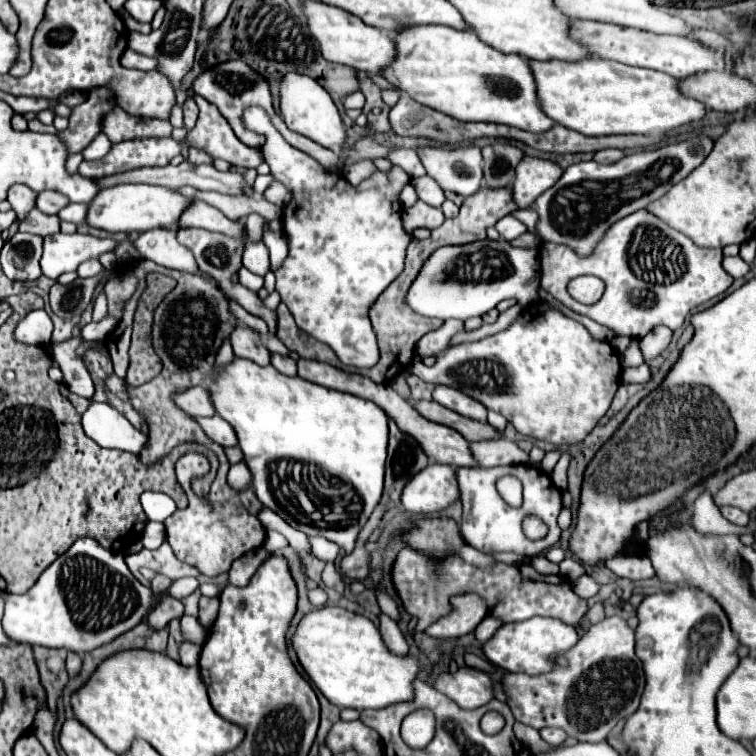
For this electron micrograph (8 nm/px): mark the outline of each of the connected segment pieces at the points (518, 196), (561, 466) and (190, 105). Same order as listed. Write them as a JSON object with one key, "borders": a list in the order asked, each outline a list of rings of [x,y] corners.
{"borders":[[[[525,156],[517,166],[517,178],[513,182],[513,202],[519,208],[529,208],[539,194],[549,190],[559,178],[563,170],[549,162],[539,158]]],[[[568,451],[563,452],[559,461],[555,465],[551,480],[560,491],[566,491],[568,488],[567,470],[570,463],[570,455]]],[[[193,98],[185,100],[185,104],[183,104],[183,116],[185,116],[183,118],[185,130],[191,130],[195,126],[195,122],[197,122],[197,116],[199,116],[199,108],[197,108],[197,104],[195,104]]]]}

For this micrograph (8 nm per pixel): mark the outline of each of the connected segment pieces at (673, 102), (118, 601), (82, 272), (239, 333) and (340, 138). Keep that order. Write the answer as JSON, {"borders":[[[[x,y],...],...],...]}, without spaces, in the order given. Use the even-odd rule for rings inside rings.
{"borders":[[[[585,58],[583,62],[531,62],[533,76],[537,78],[537,90],[541,96],[541,104],[549,118],[557,124],[571,128],[575,132],[587,136],[611,136],[611,134],[653,134],[653,132],[669,132],[683,124],[699,122],[707,116],[709,108],[687,96],[681,90],[681,82],[665,72],[647,70],[647,68],[633,68],[611,60],[601,58]]],[[[83,536],[83,538],[75,540],[73,546],[71,546],[63,556],[59,556],[59,558],[39,576],[39,580],[35,582],[33,588],[29,588],[29,590],[27,590],[25,594],[21,594],[21,596],[15,596],[15,594],[7,594],[7,596],[5,596],[3,630],[5,630],[5,634],[7,634],[13,642],[17,642],[17,644],[31,644],[31,646],[45,646],[45,648],[65,648],[65,650],[69,650],[69,652],[83,654],[83,652],[91,652],[91,650],[95,650],[95,648],[99,648],[99,646],[105,646],[105,644],[113,642],[115,638],[119,638],[121,634],[125,634],[125,632],[129,632],[131,628],[135,628],[135,626],[145,618],[145,614],[147,614],[149,610],[153,610],[153,606],[155,606],[155,602],[151,600],[151,590],[149,590],[147,586],[143,586],[143,584],[129,572],[123,554],[121,554],[121,552],[105,550],[105,548],[103,548],[101,544],[97,544],[93,538]]],[[[91,258],[91,260],[85,260],[83,264],[79,264],[77,274],[81,278],[87,278],[87,276],[97,276],[101,270],[103,270],[103,266],[99,264],[99,260],[97,258]]],[[[239,324],[237,330],[233,330],[231,346],[233,346],[233,352],[235,352],[237,358],[251,360],[259,366],[269,366],[271,364],[271,352],[263,344],[261,336],[247,326]]],[[[287,74],[281,82],[281,116],[293,132],[299,132],[313,142],[339,152],[341,148],[347,148],[347,128],[339,116],[337,106],[333,104],[331,96],[323,90],[321,84],[317,84],[313,78],[303,74]]]]}

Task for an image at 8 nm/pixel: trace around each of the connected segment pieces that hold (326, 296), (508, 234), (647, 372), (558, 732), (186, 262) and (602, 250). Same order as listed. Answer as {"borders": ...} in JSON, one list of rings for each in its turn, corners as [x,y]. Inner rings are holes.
{"borders":[[[[261,106],[245,108],[241,120],[247,130],[267,138],[263,146],[265,162],[271,166],[271,174],[275,176],[275,180],[283,182],[293,192],[293,200],[283,208],[281,218],[289,242],[289,254],[283,266],[275,270],[275,290],[281,294],[281,300],[291,310],[297,326],[315,340],[329,344],[345,366],[373,368],[379,362],[379,346],[367,310],[373,304],[373,300],[377,300],[377,296],[403,270],[405,248],[411,236],[405,232],[401,224],[403,206],[399,202],[399,192],[409,182],[409,176],[399,166],[395,166],[391,172],[377,172],[359,186],[351,186],[339,174],[325,174],[317,160],[287,144],[279,130],[275,130],[275,126],[271,124],[269,114]]],[[[505,216],[505,218],[501,218],[497,224],[495,224],[495,228],[499,230],[499,234],[503,234],[503,238],[505,240],[515,240],[515,238],[519,238],[521,234],[525,234],[527,232],[527,226],[525,224],[521,224],[517,218],[513,218],[513,216]]],[[[641,364],[637,368],[623,368],[623,382],[631,382],[631,384],[645,384],[651,380],[651,368],[649,364]]],[[[543,728],[543,730],[541,730],[541,738],[543,738],[547,744],[551,744],[551,746],[559,746],[559,744],[565,742],[567,732],[561,730],[561,728]]],[[[151,230],[139,234],[135,246],[143,258],[153,260],[161,266],[185,272],[199,272],[189,250],[185,250],[185,246],[177,242],[177,230]]],[[[637,210],[615,222],[589,258],[579,258],[567,246],[553,246],[551,242],[543,242],[539,258],[543,290],[567,308],[629,338],[643,338],[661,324],[671,330],[681,328],[693,308],[723,294],[733,284],[733,278],[721,266],[721,248],[701,248],[693,244],[685,234],[673,230],[649,210]],[[581,274],[599,276],[607,286],[603,298],[593,306],[579,304],[567,294],[569,280]]]]}

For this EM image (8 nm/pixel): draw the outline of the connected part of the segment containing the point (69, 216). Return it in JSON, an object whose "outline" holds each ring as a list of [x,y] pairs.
{"outline":[[[67,204],[57,216],[67,222],[83,224],[87,220],[87,204]]]}

